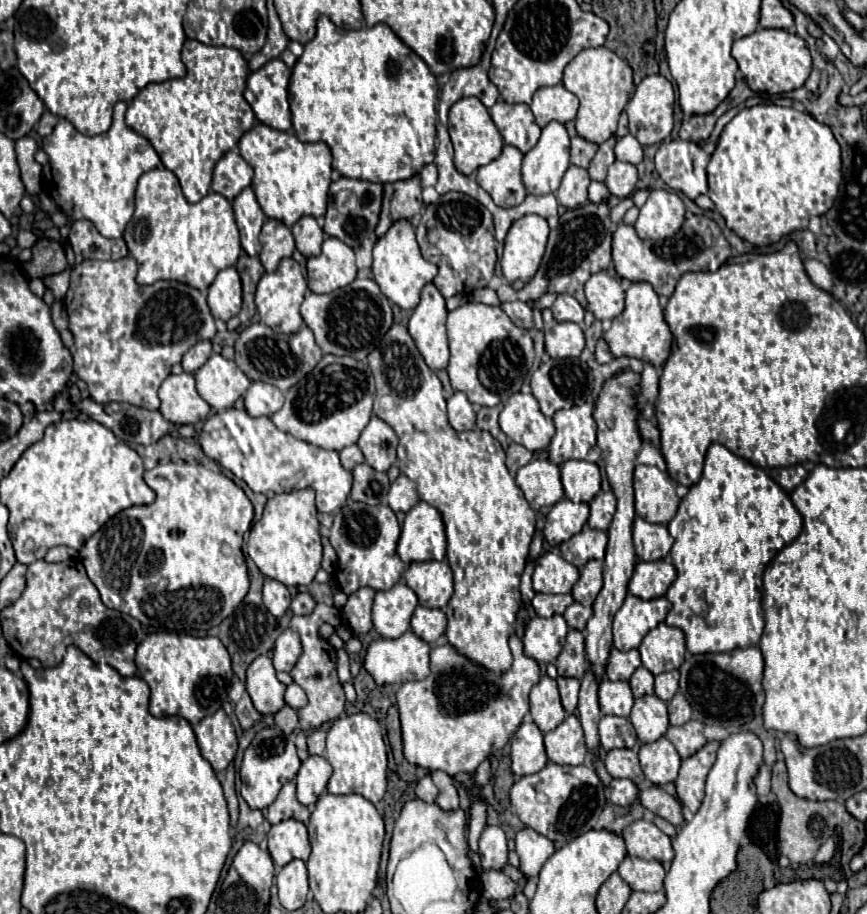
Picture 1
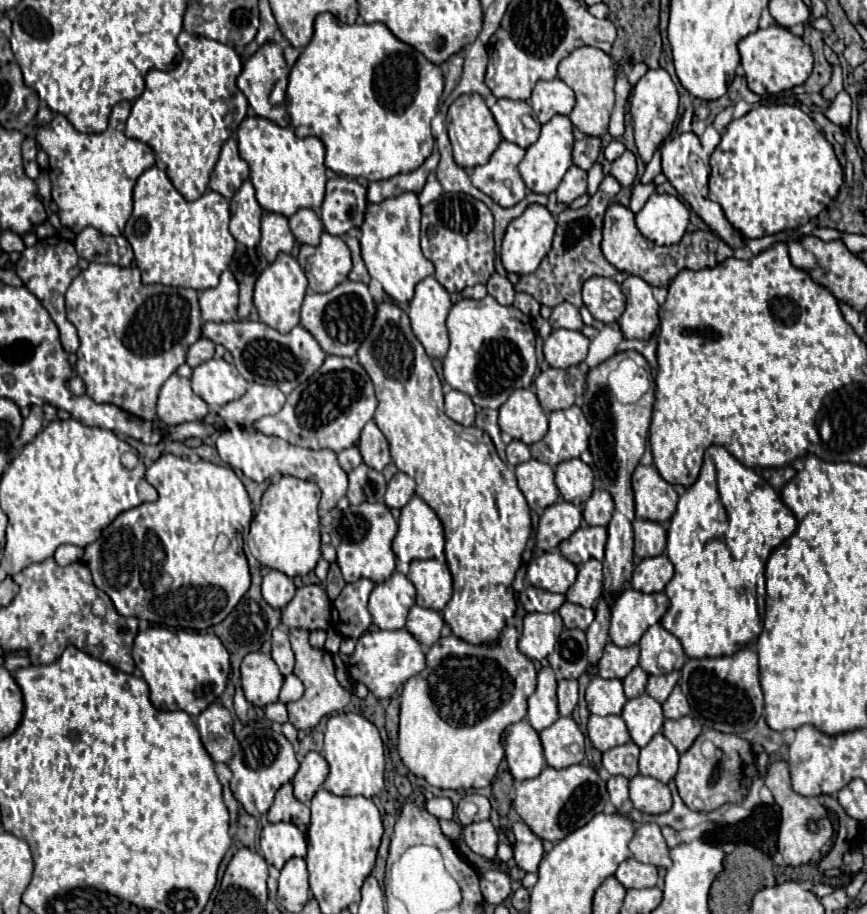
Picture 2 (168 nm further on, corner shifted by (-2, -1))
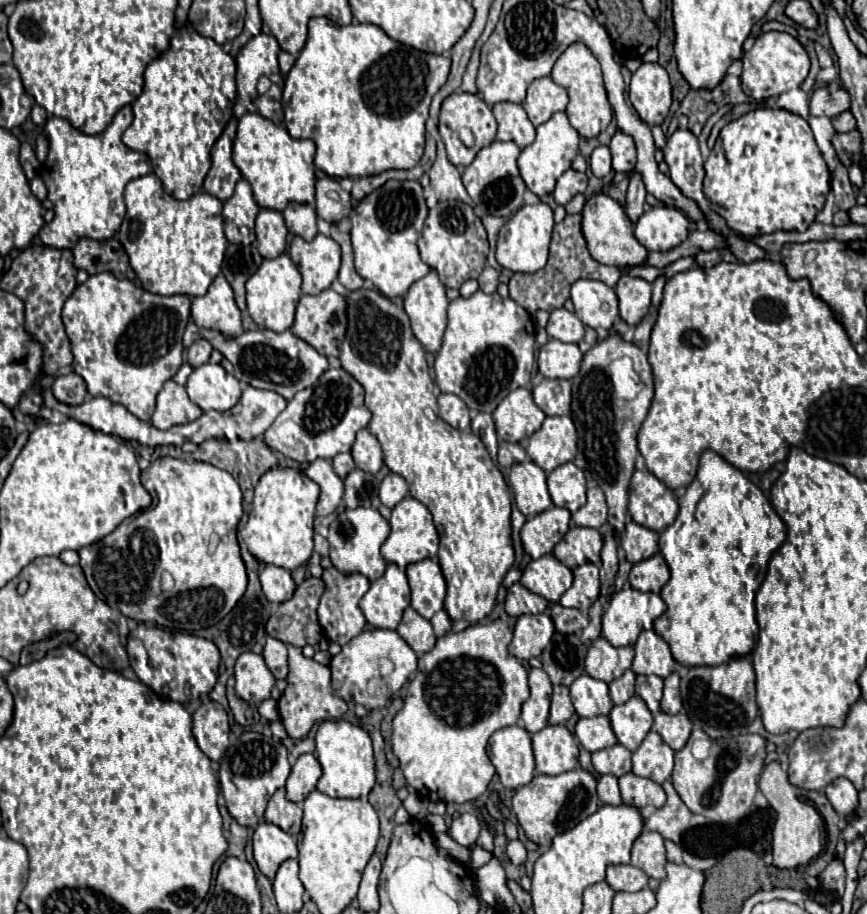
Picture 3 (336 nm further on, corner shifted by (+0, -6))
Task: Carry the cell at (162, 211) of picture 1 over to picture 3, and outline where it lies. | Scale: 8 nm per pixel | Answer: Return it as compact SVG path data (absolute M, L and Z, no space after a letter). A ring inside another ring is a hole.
M155 174L131 180L125 188L127 214L117 232L131 268L141 286L151 294L203 296L221 270L227 248L223 234L223 202L207 192L197 192L189 200L169 196Z

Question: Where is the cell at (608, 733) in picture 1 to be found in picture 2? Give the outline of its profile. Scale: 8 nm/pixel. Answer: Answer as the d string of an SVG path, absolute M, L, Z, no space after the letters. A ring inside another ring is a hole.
M591 715L587 733L593 747L597 747L599 751L609 751L617 745L625 745L631 741L627 725L619 715Z

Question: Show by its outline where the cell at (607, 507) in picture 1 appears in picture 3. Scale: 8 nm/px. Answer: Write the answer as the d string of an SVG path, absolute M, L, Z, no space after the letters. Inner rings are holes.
M601 488L587 490L587 504L573 514L573 522L587 528L601 528L607 522L607 504Z

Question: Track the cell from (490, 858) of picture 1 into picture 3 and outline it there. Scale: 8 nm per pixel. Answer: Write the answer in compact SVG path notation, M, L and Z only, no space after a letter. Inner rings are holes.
M461 814L457 818L453 818L453 824L449 828L449 834L455 842L459 842L461 846L475 846L475 840L479 836L481 824L477 820L475 814Z

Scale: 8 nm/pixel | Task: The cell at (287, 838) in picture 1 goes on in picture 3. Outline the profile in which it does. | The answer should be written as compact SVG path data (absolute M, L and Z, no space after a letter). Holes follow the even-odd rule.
M263 822L253 832L253 856L257 868L269 880L273 880L281 862L289 858L297 858L297 846L295 840L279 826Z

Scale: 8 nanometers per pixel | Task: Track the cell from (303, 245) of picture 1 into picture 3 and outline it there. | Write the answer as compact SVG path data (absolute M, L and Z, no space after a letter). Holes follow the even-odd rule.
M289 204L283 210L287 228L291 234L301 236L305 240L313 240L317 234L317 216L311 204Z

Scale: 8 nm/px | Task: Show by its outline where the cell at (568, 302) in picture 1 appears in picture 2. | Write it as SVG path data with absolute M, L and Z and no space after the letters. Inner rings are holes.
M567 301L565 303L559 303L553 309L553 313L549 317L549 323L551 323L553 329L563 327L563 329L575 329L575 331L583 329L583 325L585 325L583 319L581 319L581 315L579 315L579 309L575 305L567 303Z

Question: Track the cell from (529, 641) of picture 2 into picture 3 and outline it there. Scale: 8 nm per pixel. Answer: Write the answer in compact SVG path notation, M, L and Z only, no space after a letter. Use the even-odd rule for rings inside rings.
M523 614L517 618L513 640L511 640L511 654L517 660L529 660L533 656L541 656L545 646L549 644L555 632L553 620L549 614Z

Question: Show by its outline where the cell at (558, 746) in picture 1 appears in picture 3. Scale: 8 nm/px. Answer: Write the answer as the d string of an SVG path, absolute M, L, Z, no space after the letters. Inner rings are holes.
M545 726L531 736L537 774L563 774L579 762L579 746L565 726Z

